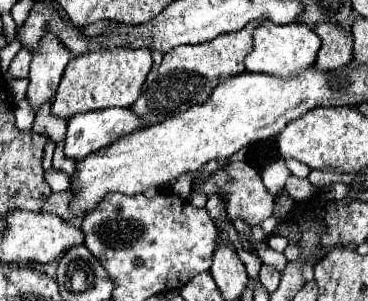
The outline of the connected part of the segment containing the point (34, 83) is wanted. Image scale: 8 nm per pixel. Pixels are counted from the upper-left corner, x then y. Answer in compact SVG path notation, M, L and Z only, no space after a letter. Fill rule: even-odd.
M46 35L42 39L30 63L30 85L26 91L26 99L34 111L38 111L38 107L44 103L52 103L64 67L70 59L74 59L74 55L70 55L70 51L66 51L66 47L62 47L54 35Z

